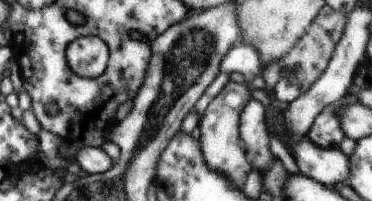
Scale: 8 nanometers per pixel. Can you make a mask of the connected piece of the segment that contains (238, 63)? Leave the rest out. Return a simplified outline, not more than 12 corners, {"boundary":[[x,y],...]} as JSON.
{"boundary":[[256,48],[229,50],[218,72],[238,72],[250,79],[263,69]]}

